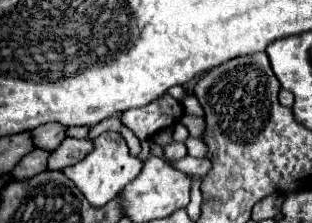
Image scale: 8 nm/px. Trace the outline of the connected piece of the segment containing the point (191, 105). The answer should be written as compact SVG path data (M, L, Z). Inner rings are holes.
M188 94L188 96L182 100L182 106L184 106L184 112L186 112L186 114L192 114L192 116L200 116L200 118L204 118L204 112L202 112L202 108L200 108L196 96Z

